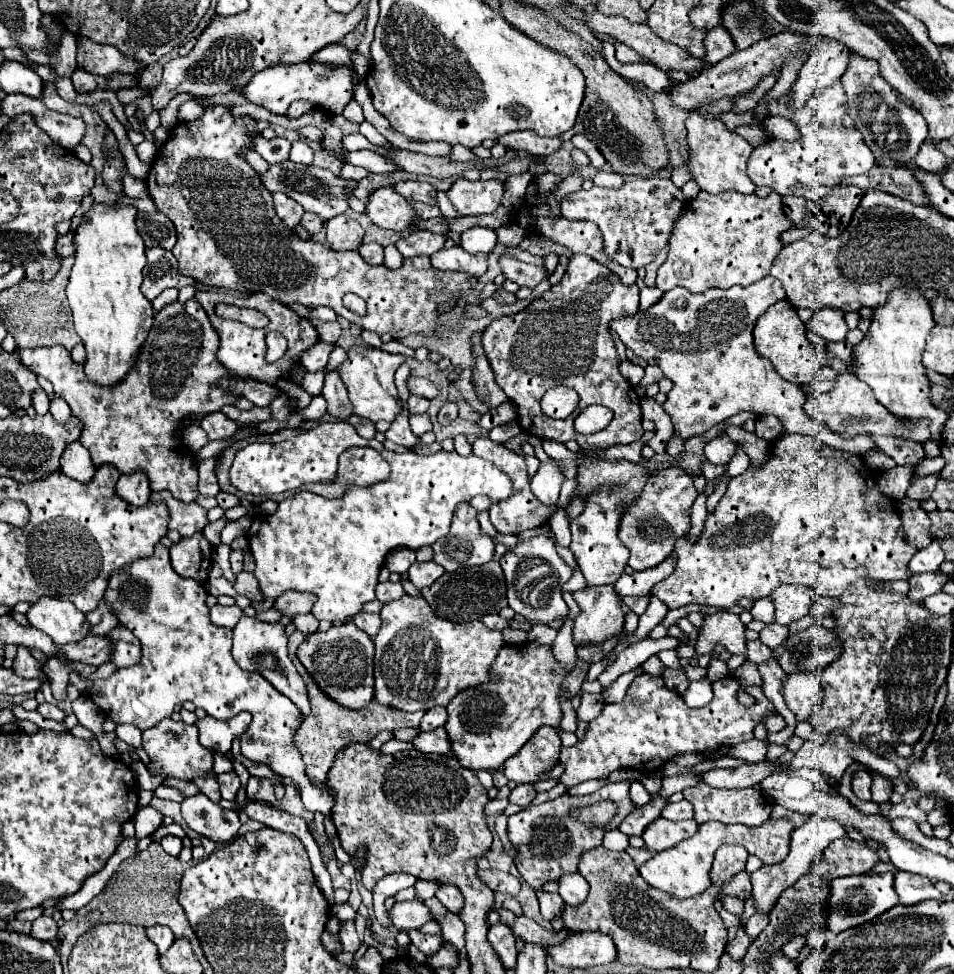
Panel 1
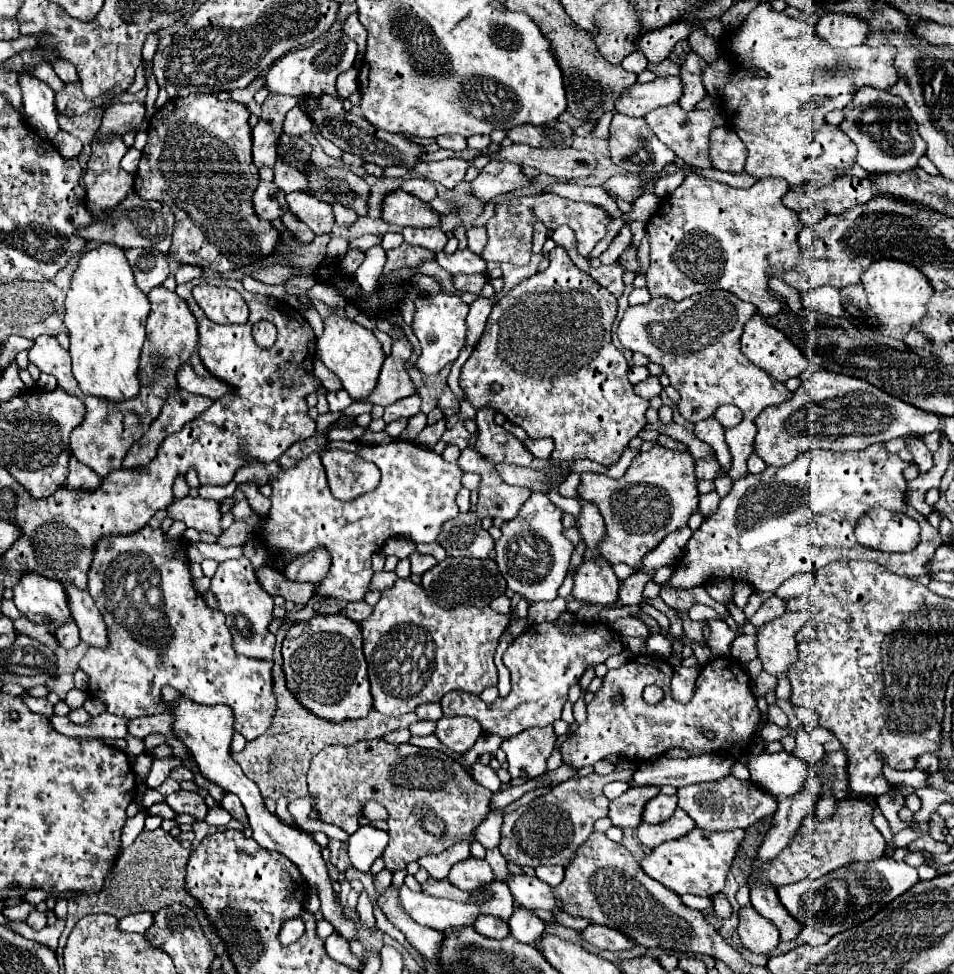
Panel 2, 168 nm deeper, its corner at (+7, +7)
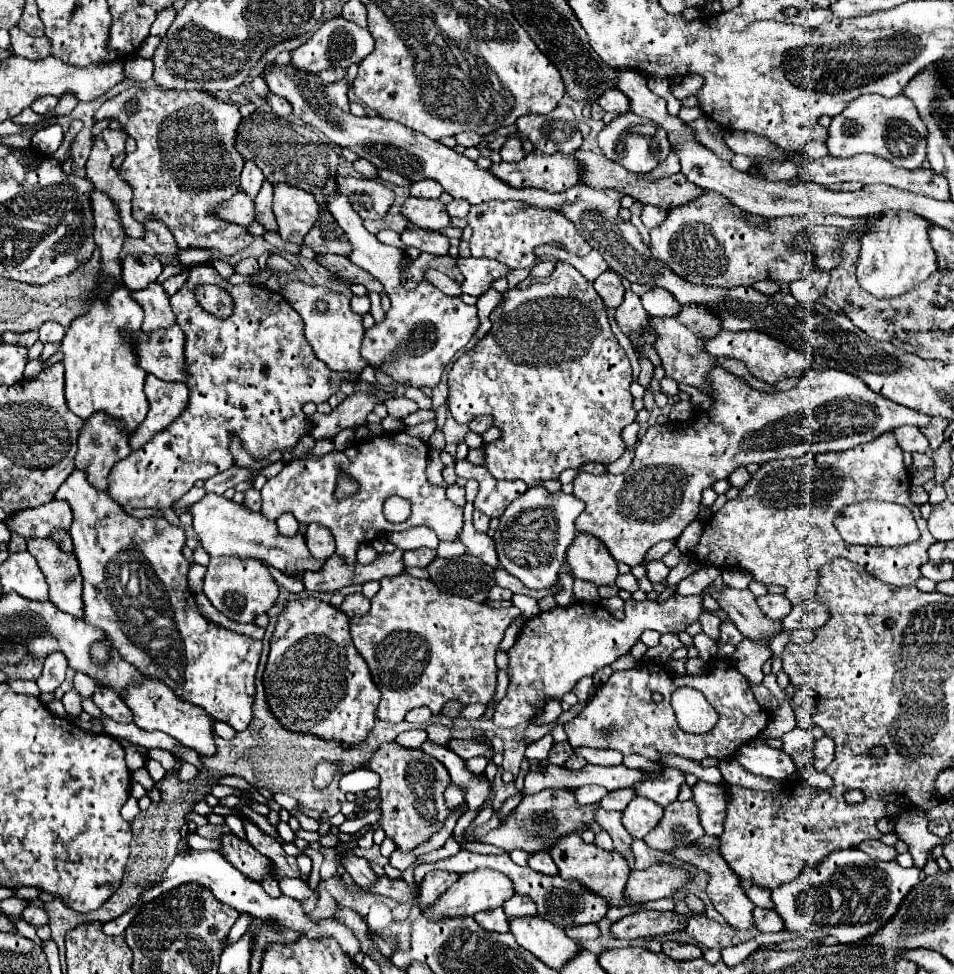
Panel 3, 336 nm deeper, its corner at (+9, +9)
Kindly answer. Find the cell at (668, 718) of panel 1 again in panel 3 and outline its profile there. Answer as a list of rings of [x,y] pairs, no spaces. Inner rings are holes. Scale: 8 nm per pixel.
[[[717,659],[717,667],[711,667],[709,673],[703,673],[703,675],[673,675],[669,669],[665,669],[663,665],[659,663],[639,663],[635,669],[629,669],[629,671],[615,671],[607,683],[603,683],[601,687],[597,687],[597,691],[589,697],[585,709],[569,723],[565,723],[565,731],[567,731],[567,741],[571,743],[571,747],[597,747],[597,749],[617,749],[621,751],[623,755],[631,755],[631,753],[637,753],[637,755],[643,755],[647,759],[653,759],[653,762],[658,764],[658,753],[675,753],[675,755],[681,755],[681,757],[687,757],[687,759],[695,759],[695,761],[703,761],[705,757],[715,757],[715,759],[729,759],[729,757],[735,757],[737,749],[755,739],[769,723],[769,715],[765,713],[765,709],[759,707],[751,687],[749,687],[749,681],[745,675],[741,675],[737,669],[733,669],[733,665],[729,661],[723,661],[723,659]],[[679,687],[693,687],[693,689],[699,689],[705,699],[717,709],[719,713],[719,721],[715,725],[715,729],[711,733],[705,733],[705,735],[691,735],[691,733],[685,733],[677,719],[675,719],[675,713],[671,709],[671,695],[673,691],[677,691]],[[653,691],[659,691],[663,695],[663,701],[661,703],[653,703],[651,699],[651,693]]]

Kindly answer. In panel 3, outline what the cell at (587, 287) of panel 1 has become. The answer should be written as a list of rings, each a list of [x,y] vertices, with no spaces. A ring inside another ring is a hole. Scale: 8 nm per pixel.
[[[557,261],[555,269],[549,277],[545,277],[543,281],[537,281],[535,277],[527,277],[523,283],[519,283],[515,289],[509,289],[503,293],[503,301],[493,309],[491,313],[491,331],[487,333],[487,337],[483,337],[471,351],[463,353],[451,367],[449,371],[449,409],[451,415],[455,417],[455,421],[459,423],[469,423],[473,417],[477,415],[493,415],[495,419],[495,427],[499,427],[503,431],[503,437],[495,443],[485,445],[485,467],[489,469],[489,473],[495,479],[503,479],[503,481],[513,481],[513,479],[521,479],[525,481],[529,487],[539,487],[543,481],[549,479],[559,479],[559,473],[565,469],[577,469],[585,463],[597,461],[603,465],[609,465],[613,461],[617,461],[627,445],[621,439],[621,431],[635,421],[637,411],[633,409],[633,395],[629,391],[629,385],[633,381],[631,375],[631,365],[629,359],[625,355],[625,351],[621,349],[621,345],[617,343],[611,327],[609,327],[609,317],[607,317],[607,305],[603,303],[603,299],[597,295],[597,291],[593,289],[593,281],[585,279],[575,267],[571,267],[565,261]]]

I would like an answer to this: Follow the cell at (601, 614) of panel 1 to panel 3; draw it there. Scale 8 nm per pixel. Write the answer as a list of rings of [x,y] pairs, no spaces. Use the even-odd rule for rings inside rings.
[[[579,533],[569,547],[567,561],[573,569],[573,577],[595,583],[597,587],[613,585],[617,579],[617,563],[605,553],[605,545],[583,533]]]

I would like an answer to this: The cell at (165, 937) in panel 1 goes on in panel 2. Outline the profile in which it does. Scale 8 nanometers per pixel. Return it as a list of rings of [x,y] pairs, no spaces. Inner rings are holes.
[[[135,913],[119,919],[119,929],[127,933],[145,933],[153,923],[153,913]]]

